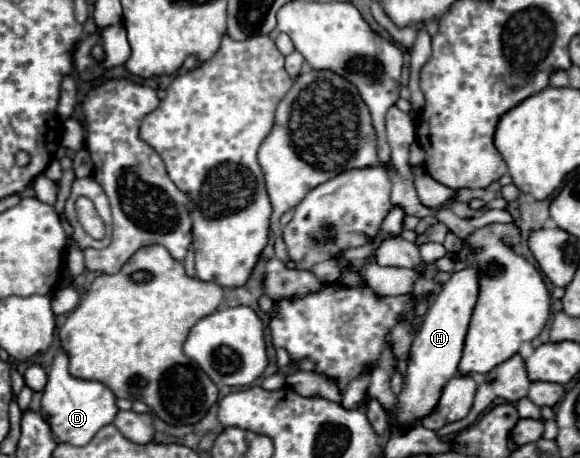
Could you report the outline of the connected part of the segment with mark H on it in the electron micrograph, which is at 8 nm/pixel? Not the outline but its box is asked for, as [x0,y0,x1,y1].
[397,267,479,425]

